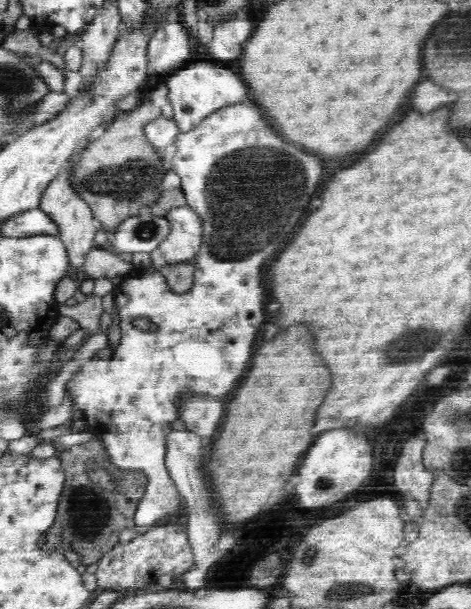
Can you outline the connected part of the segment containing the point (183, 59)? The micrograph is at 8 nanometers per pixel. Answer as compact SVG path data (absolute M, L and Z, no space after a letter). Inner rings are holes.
M178 21L155 30L147 44L149 72L169 75L187 65L191 61L189 33L188 28Z

